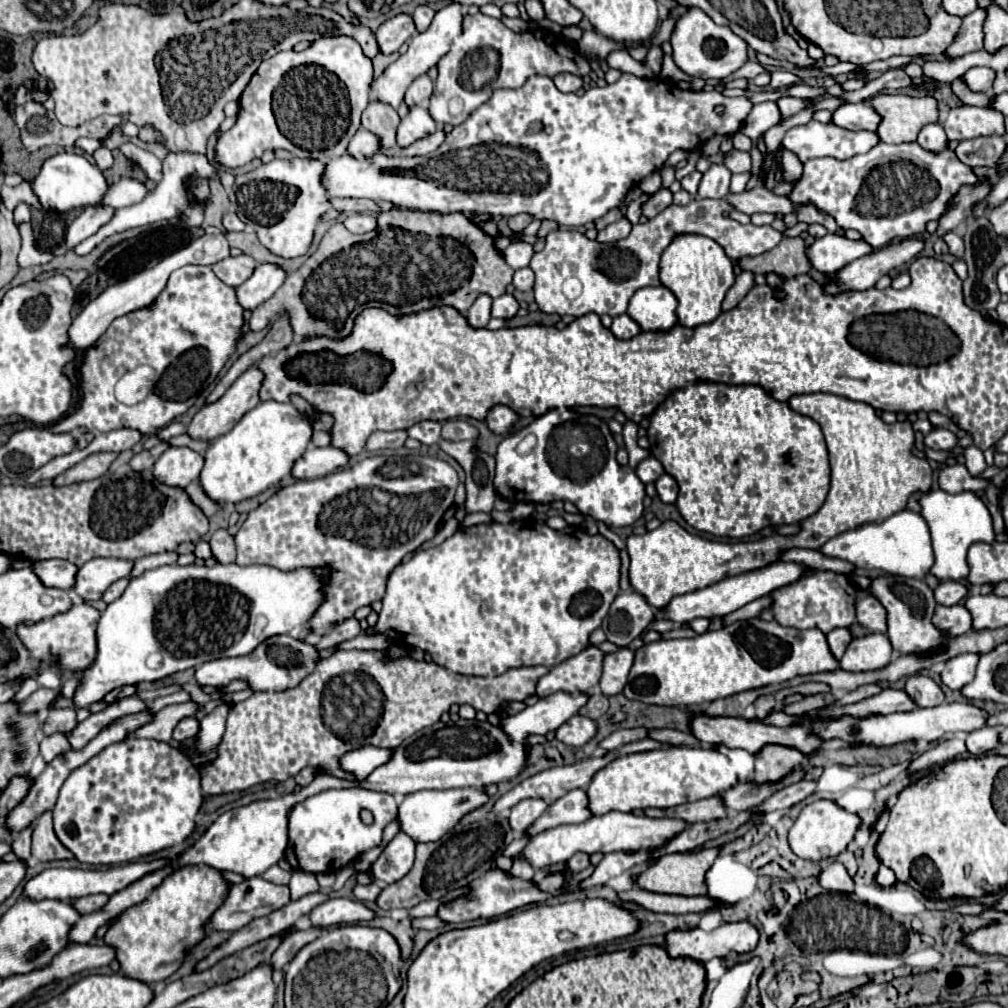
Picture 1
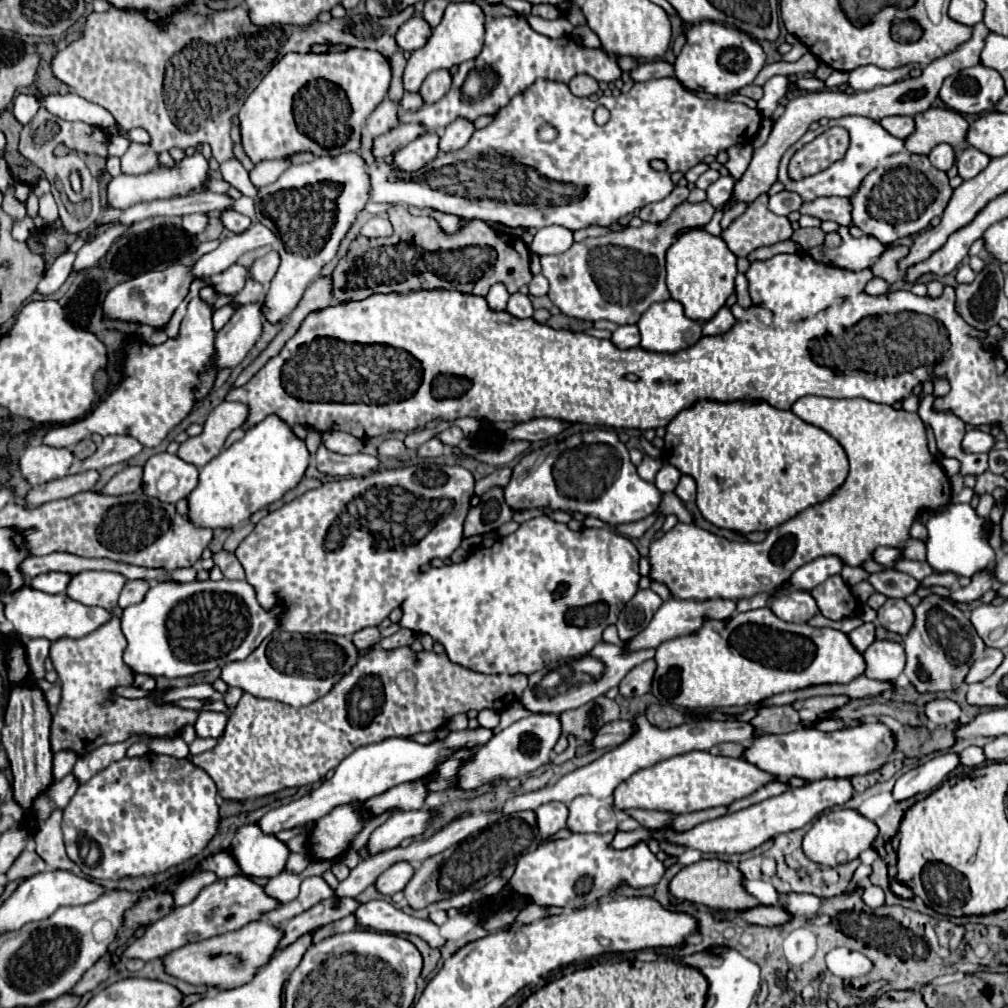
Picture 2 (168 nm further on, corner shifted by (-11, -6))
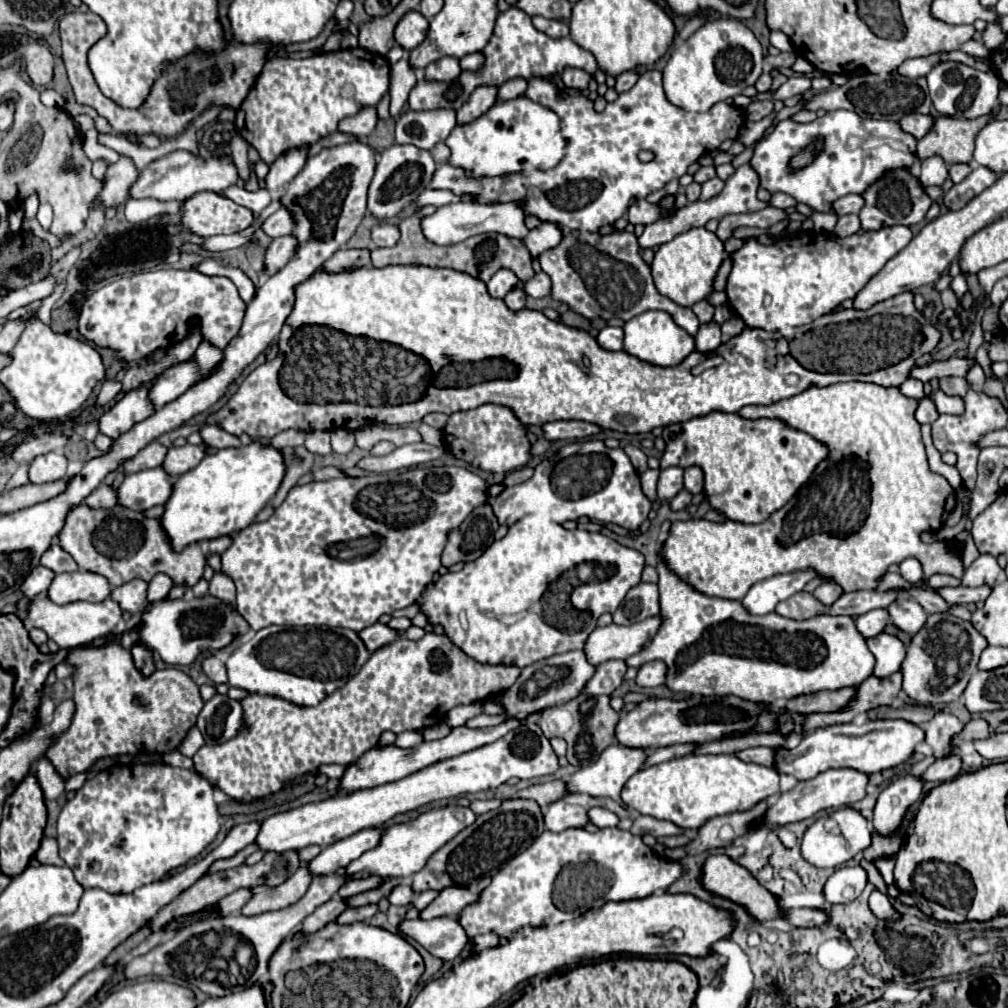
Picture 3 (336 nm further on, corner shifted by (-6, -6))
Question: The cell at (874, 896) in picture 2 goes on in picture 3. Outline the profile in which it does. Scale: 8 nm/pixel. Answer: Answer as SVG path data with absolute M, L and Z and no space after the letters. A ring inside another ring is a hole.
M873 891L871 893L871 897L869 897L869 907L871 907L871 911L879 917L879 919L897 919L899 917L899 913L891 907L891 903L889 903L889 897L887 895L883 895L881 891Z

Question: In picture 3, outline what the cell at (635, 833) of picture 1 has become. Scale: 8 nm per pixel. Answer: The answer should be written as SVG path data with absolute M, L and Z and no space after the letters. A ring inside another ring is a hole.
M829 769L829 771L823 771L817 777L813 777L813 779L797 783L791 791L781 793L781 797L777 799L777 803L771 805L765 811L761 827L769 829L773 825L797 823L797 821L813 817L815 813L825 811L825 809L845 807L849 803L855 803L855 801L863 799L865 797L865 789L867 789L867 775L865 773L859 773L855 769Z

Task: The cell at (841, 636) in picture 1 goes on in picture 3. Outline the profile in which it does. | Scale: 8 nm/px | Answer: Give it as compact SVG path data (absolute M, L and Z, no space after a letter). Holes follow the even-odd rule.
M873 609L869 613L863 613L857 617L855 627L863 635L863 639L871 639L883 631L883 627L889 623L885 609Z

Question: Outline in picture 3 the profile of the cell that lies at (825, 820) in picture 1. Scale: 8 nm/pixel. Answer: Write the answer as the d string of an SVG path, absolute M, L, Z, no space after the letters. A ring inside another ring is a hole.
M845 807L825 817L819 817L805 831L801 841L801 853L815 867L841 867L843 863L853 859L859 851L867 849L869 845L871 845L871 827L867 819L861 813Z

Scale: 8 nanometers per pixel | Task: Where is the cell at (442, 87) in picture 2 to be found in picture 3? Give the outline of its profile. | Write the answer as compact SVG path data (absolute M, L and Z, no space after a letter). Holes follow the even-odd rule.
M443 57L425 69L425 81L453 81L459 73L459 59Z

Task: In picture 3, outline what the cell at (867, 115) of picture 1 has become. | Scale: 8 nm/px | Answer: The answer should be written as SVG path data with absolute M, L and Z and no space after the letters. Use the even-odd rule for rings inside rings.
M907 115L899 121L899 125L905 133L911 133L915 139L921 139L927 133L927 129L931 129L931 121L931 115Z

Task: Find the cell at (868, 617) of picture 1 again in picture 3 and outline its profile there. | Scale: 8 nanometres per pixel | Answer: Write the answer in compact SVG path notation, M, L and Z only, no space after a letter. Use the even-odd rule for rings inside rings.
M907 597L895 599L887 607L887 613L889 613L889 619L893 621L893 625L909 635L915 635L923 627L923 621L927 619L927 613L923 611L923 607L917 601L907 599Z

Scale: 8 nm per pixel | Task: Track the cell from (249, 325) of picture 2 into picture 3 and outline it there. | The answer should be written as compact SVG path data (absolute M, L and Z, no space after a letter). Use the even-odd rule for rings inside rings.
M203 341L189 361L169 367L151 387L151 401L155 401L155 409L165 407L167 403L181 397L187 389L207 379L223 361L223 357L223 349L209 341Z

